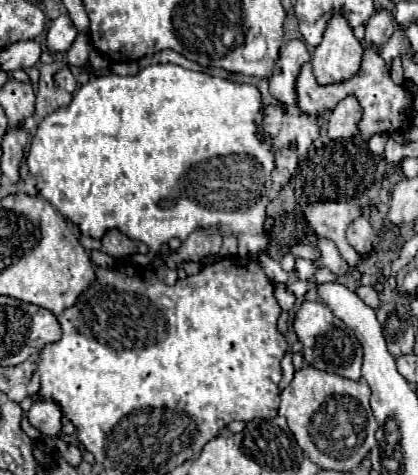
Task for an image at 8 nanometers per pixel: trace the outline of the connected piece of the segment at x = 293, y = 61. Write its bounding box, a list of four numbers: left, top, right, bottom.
[269,40,311,108]

